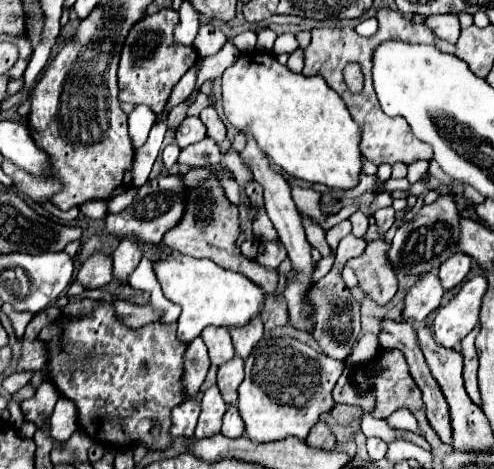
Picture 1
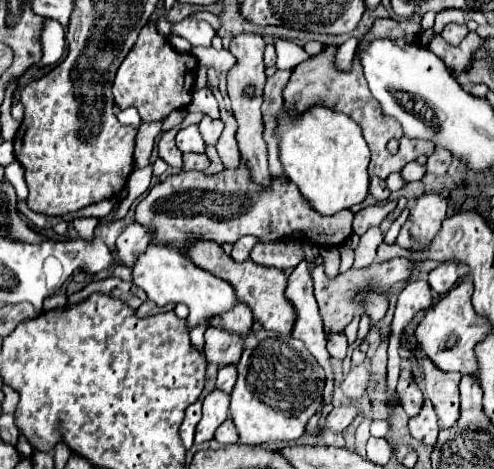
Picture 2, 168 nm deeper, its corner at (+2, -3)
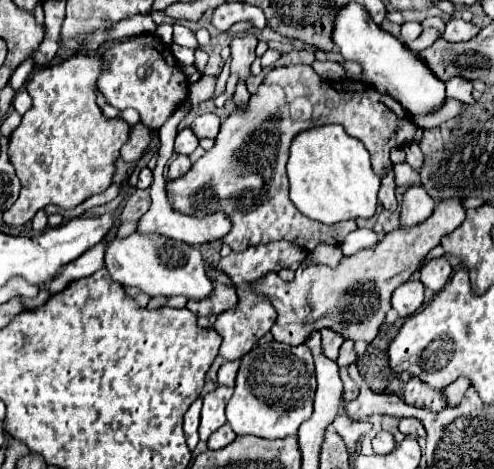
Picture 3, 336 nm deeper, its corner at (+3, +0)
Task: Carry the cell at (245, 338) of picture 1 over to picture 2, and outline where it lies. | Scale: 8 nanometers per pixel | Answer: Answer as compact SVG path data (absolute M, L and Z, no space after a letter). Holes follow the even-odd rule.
M238 302L232 310L228 310L226 314L220 314L220 316L214 316L208 320L210 326L218 326L218 328L224 328L224 330L230 330L234 334L242 334L244 338L252 332L252 324L254 324L254 318L250 314L250 308L244 304L244 302Z

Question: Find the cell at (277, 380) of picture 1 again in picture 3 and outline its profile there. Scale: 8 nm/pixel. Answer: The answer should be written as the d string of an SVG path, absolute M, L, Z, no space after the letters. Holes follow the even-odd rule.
M277 341L255 345L241 359L235 391L227 403L227 421L237 435L255 435L263 439L297 435L299 425L311 417L315 389L315 363L305 343L297 347Z

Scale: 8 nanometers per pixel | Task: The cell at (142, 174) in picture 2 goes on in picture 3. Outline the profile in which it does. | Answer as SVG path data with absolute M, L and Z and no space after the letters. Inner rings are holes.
M109 239L97 243L95 247L91 247L89 251L85 251L79 259L75 259L75 261L69 263L69 265L65 265L63 271L49 283L49 293L51 293L51 295L53 295L53 293L59 293L59 291L65 289L67 283L71 283L71 281L75 281L75 279L89 277L89 275L93 275L95 271L103 269L103 267L105 267L105 259L103 259L103 255L105 255L105 243L109 243Z

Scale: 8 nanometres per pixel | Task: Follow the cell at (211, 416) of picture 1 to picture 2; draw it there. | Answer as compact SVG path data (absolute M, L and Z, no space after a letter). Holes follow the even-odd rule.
M214 390L210 392L202 402L202 420L196 426L196 442L212 440L216 428L228 418L228 406L230 406L230 394Z

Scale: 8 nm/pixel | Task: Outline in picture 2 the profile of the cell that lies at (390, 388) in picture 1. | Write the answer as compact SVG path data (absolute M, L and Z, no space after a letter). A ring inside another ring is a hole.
M404 366L400 372L400 380L398 380L398 396L402 402L402 408L406 410L406 414L412 418L420 412L420 408L424 406L424 394L418 388L418 384L414 382L414 374L410 370L410 366Z

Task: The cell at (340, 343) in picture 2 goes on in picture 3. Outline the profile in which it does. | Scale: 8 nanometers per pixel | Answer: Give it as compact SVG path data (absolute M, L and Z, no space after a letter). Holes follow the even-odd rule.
M345 339L341 349L339 349L339 357L337 357L337 363L339 365L349 365L355 361L355 349L353 349L353 341Z

